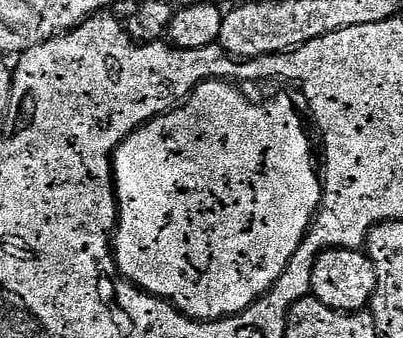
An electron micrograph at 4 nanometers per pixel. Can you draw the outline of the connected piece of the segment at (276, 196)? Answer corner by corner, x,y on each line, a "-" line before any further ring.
207,83
207,87
199,87
199,95
191,97
183,111
175,111
175,115
167,115
167,119
159,119
159,123
143,127
139,135
122,140
117,149
115,169
115,199
119,202
119,222
115,225
112,238
112,254
119,272
136,287
171,303
190,319
226,319
228,315
240,315
246,307
252,307
274,285
277,277
285,273
289,257
293,257
293,253
297,253
297,245
303,243
307,230
311,227
311,220
319,210
319,202
323,200
323,185
317,174
317,163
315,167
311,160
311,143
307,140
303,119
295,112
294,105
283,93
279,93
271,107
247,107
247,103
239,99
239,91
231,91
231,87
219,87
219,83

